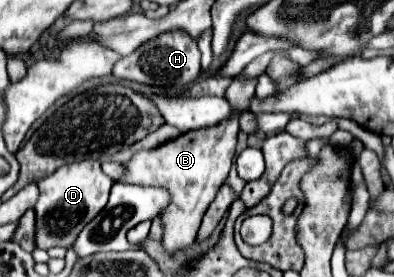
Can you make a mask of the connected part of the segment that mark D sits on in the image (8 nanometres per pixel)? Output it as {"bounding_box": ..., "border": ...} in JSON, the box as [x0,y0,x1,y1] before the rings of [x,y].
{"bounding_box":[35,160,113,250],"border":[[[83,160],[61,166],[51,176],[39,180],[37,186],[41,194],[35,204],[35,246],[49,250],[53,246],[69,248],[75,242],[79,228],[91,222],[105,208],[113,180],[101,172],[97,160]]]}

